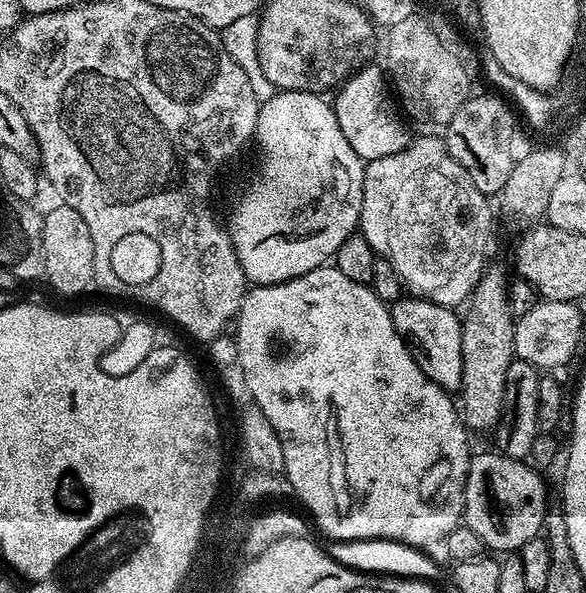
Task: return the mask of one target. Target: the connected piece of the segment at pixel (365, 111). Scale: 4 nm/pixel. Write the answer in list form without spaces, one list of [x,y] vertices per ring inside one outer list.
[[[374,64],[363,66],[357,74],[352,75],[347,82],[342,83],[340,89],[332,98],[336,120],[340,124],[340,132],[344,132],[344,137],[348,139],[348,144],[352,144],[352,152],[356,152],[359,158],[363,160],[390,156],[406,148],[412,141],[411,135],[406,135],[405,124],[407,125],[407,123],[404,121],[403,115],[392,97],[387,75],[379,67],[378,70],[374,67]]]

